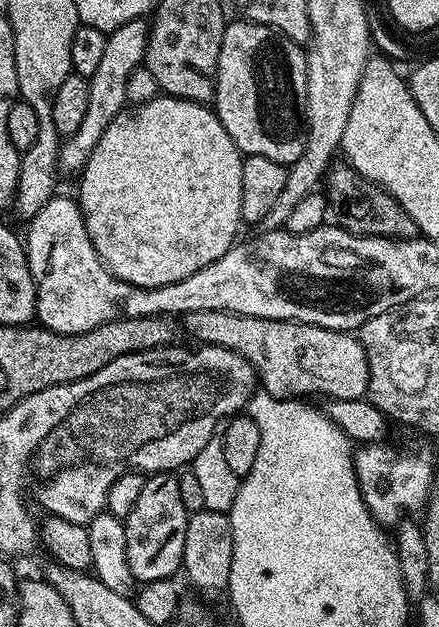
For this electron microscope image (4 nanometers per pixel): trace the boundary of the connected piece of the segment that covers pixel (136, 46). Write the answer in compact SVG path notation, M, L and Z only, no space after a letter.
M143 18L125 22L125 26L107 33L105 54L101 58L101 63L97 65L97 71L89 78L91 93L89 106L85 108L85 118L81 118L81 126L74 134L60 143L60 169L82 170L85 162L89 162L89 154L97 150L97 142L101 142L101 134L105 134L105 126L109 126L109 122L113 122L113 118L117 118L117 114L121 114L123 109L128 107L125 82L129 82L129 74L133 74L133 70L140 68L146 61L150 33L150 23Z

